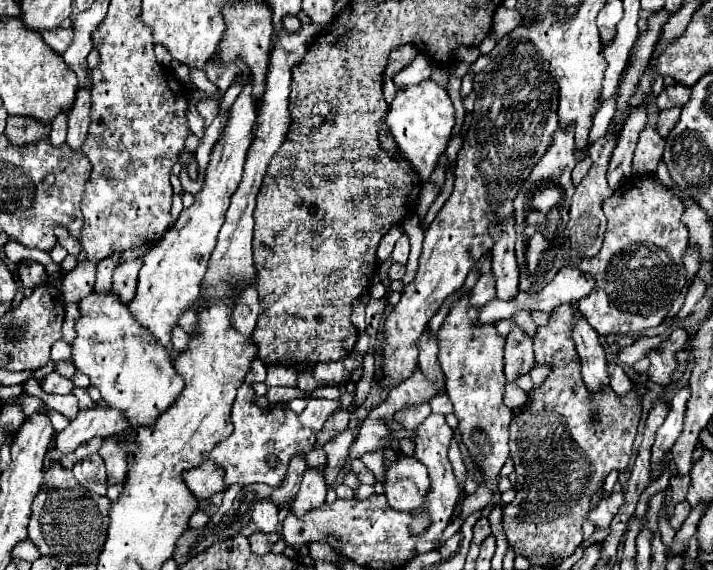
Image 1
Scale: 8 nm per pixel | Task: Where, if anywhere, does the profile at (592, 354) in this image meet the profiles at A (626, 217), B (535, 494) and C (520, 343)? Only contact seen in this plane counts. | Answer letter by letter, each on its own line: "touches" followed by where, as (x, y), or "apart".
A: touches (588, 323)
B: touches (580, 360)
C: apart

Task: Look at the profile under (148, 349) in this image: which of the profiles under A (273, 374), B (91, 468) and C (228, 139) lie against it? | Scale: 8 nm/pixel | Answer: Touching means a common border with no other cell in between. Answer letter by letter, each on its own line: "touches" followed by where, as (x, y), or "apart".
A: apart
B: apart
C: touches (146, 328)

